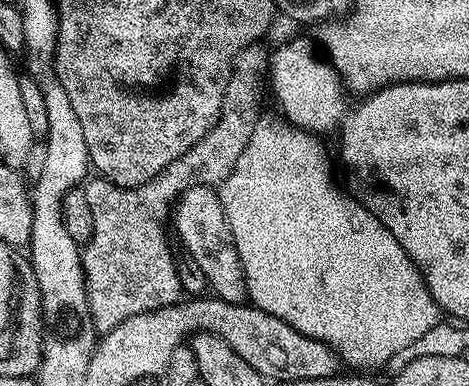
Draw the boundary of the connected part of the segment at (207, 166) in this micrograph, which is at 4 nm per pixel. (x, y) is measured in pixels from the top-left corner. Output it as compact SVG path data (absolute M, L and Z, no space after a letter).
M258 43L256 45L249 45L243 51L239 51L239 55L235 63L233 64L233 74L227 85L227 91L223 97L223 107L221 108L221 117L217 120L215 127L211 129L195 145L191 147L191 151L187 151L179 159L175 159L175 163L171 163L163 170L160 175L153 181L148 181L143 187L138 189L124 189L118 185L112 185L110 181L105 180L100 175L93 175L84 182L83 188L87 195L87 204L91 207L91 216L95 219L95 231L93 232L93 238L90 241L84 242L83 252L81 255L81 266L85 269L85 286L87 287L87 299L89 300L89 306L91 307L91 319L95 323L98 334L104 335L110 333L115 327L119 327L125 319L131 319L135 315L143 315L144 313L150 313L156 309L162 309L168 305L175 305L178 301L182 300L183 292L180 287L179 272L176 270L177 257L175 256L175 249L169 246L169 237L165 234L165 225L167 229L167 222L171 217L171 210L176 206L178 197L182 193L187 192L191 187L196 185L211 185L214 187L220 187L222 183L227 179L227 175L231 175L231 171L235 171L235 163L239 163L239 155L243 155L243 147L247 147L247 142L250 141L251 135L255 132L255 123L259 123L259 119L263 115L263 109L261 104L264 103L265 97L267 101L267 78L269 76L269 63L271 60L270 50L264 49L264 44Z

